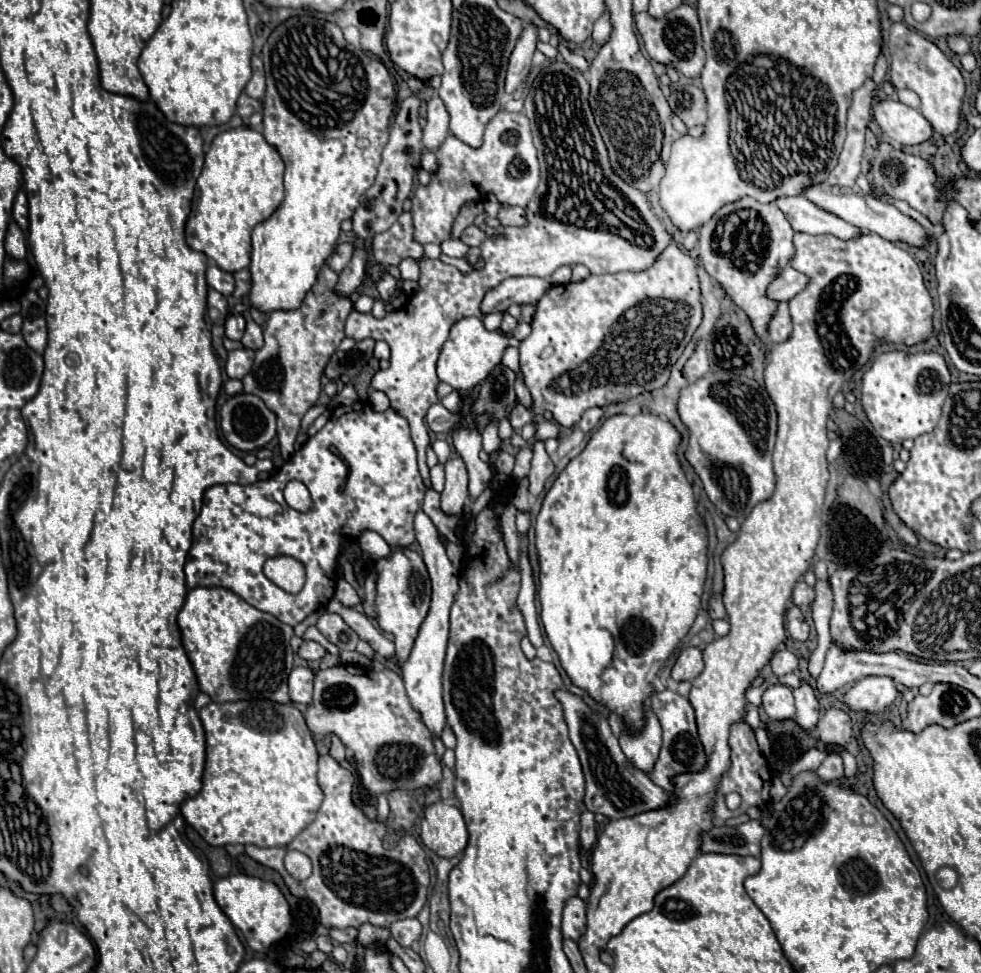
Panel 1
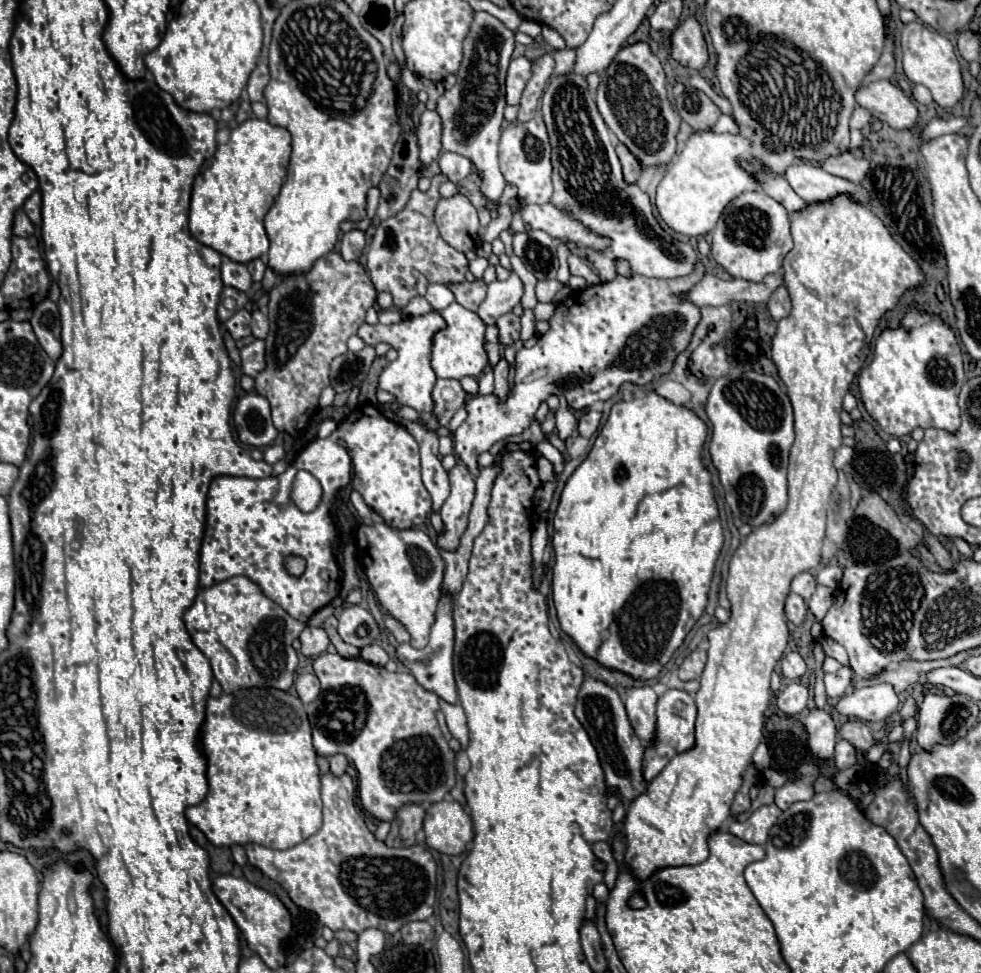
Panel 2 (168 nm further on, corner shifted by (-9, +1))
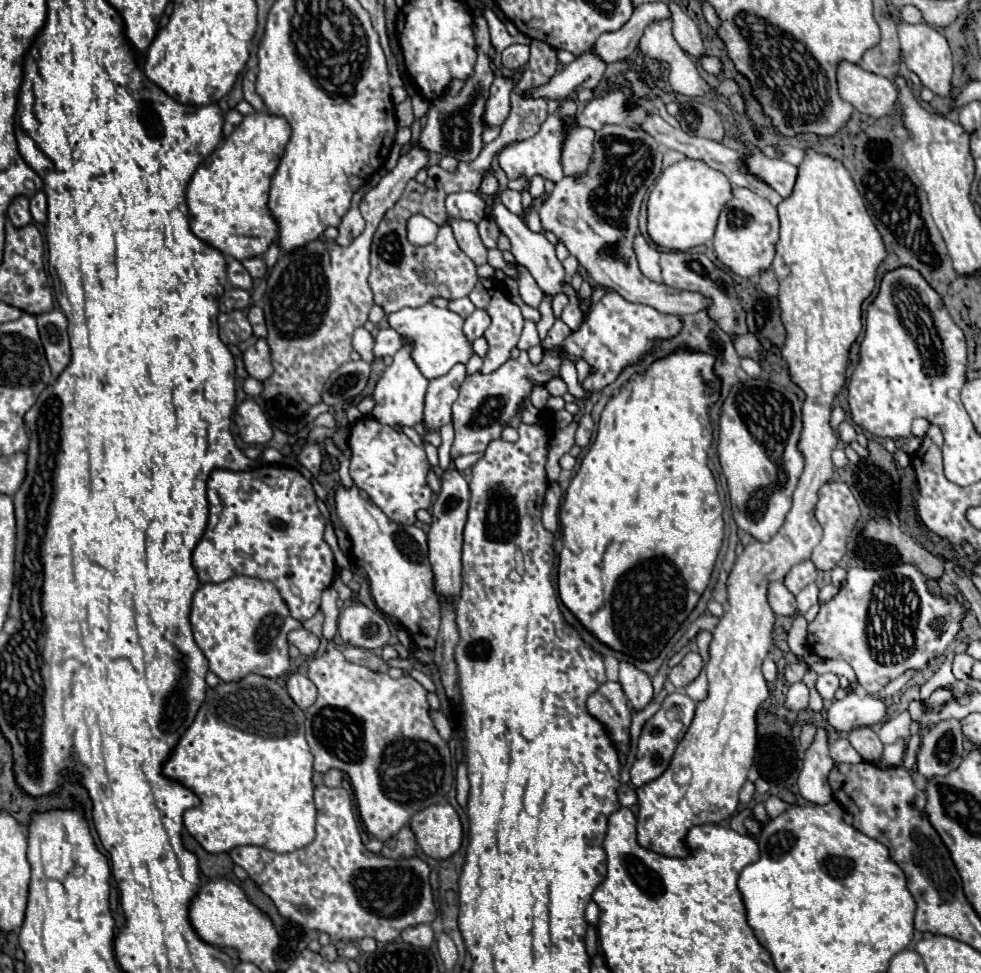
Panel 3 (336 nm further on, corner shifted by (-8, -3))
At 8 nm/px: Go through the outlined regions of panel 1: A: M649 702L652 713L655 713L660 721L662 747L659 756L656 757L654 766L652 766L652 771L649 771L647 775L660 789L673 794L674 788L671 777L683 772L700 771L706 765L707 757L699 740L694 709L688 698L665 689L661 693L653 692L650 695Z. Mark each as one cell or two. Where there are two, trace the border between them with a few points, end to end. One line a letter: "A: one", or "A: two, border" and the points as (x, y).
A: one

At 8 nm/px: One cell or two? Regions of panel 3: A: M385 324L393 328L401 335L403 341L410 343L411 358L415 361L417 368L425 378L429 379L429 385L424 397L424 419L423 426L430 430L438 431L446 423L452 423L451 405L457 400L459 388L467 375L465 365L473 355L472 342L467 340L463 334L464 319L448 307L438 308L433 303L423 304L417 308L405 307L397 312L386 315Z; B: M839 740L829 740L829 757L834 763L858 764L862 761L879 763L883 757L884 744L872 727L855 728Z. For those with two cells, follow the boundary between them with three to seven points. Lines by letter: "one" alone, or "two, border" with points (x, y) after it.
A: two, border (464, 365), (458, 362), (443, 375), (433, 377), (430, 380)
B: two, border (845, 735), (853, 748), (863, 760)

